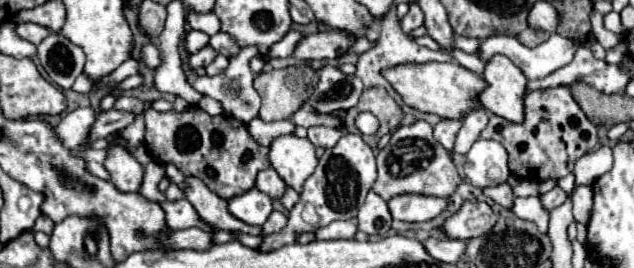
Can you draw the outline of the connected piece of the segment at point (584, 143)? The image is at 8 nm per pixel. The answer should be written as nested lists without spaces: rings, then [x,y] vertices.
[[[551,87],[535,89],[525,97],[525,123],[517,125],[491,115],[481,137],[503,143],[505,151],[509,153],[509,169],[515,177],[547,181],[565,177],[573,171],[575,161],[597,145],[597,127],[575,103],[569,87]]]

